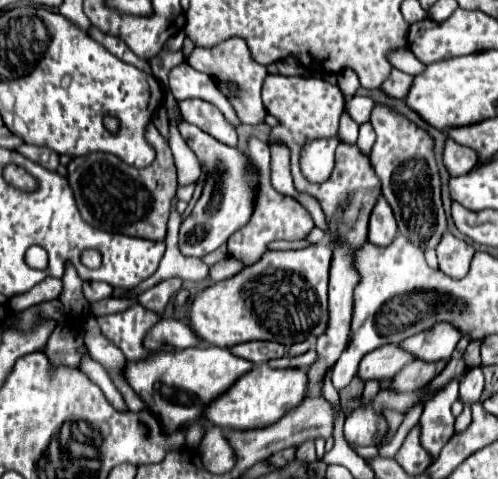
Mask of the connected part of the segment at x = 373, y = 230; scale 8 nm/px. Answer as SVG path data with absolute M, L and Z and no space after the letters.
M380 196L378 204L374 206L374 212L370 216L368 242L374 246L390 246L396 236L398 236L398 228L396 228L394 214L390 212L390 206L386 204L384 196Z

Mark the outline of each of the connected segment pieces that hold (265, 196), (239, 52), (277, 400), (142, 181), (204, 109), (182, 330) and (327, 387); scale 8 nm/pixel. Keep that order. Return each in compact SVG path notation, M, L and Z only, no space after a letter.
M256 162L256 168L260 172L260 196L254 206L254 216L250 218L250 222L244 228L234 232L234 236L230 236L230 240L228 240L228 254L232 258L236 258L238 262L242 262L242 266L256 264L268 250L270 242L304 240L314 228L314 220L312 220L310 212L306 208L302 208L300 202L296 202L292 196L286 196L286 194L280 194L274 190L274 186L270 182L270 162Z
M228 38L212 48L204 48L204 46L196 46L192 50L192 54L188 56L188 64L200 72L206 72L208 76L212 78L218 78L222 82L236 82L240 86L240 94L236 98L232 98L232 106L238 114L238 118L244 122L244 124L260 124L264 122L266 118L266 108L262 104L262 98L260 98L260 90L262 90L262 82L264 78L268 76L268 68L260 62L256 62L250 54L250 48L246 44L244 38Z
M258 364L250 370L250 374L244 374L226 394L222 394L210 408L206 408L206 418L212 424L218 424L220 428L234 428L234 430L252 430L252 428L262 428L278 422L286 412L294 410L304 398L308 390L308 374L300 368L284 368L284 370L274 370L268 364Z
M152 122L146 126L144 136L156 150L156 158L148 168L130 168L112 154L90 152L86 156L76 156L70 160L66 180L72 188L82 220L90 226L136 238L164 240L170 202L176 192L176 166L166 138L156 130Z
M190 98L190 100L178 102L178 104L180 104L180 112L186 122L198 126L202 132L214 136L216 140L220 140L226 146L238 144L236 130L226 122L222 112L214 104L204 102L200 98Z
M166 318L162 320L162 324L150 330L150 336L146 336L146 348L158 348L158 344L174 344L176 348L192 348L202 344L202 340L196 336L194 328L188 322Z
M330 369L326 376L324 376L324 384L322 384L322 396L324 396L328 402L334 402L334 404L338 404L340 396L338 396L338 392L332 388L331 373L332 369Z

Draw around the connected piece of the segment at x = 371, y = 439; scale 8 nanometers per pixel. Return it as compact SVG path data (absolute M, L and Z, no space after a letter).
M362 408L362 412L354 412L344 422L344 438L354 446L374 446L388 430L386 418L370 412L370 408Z

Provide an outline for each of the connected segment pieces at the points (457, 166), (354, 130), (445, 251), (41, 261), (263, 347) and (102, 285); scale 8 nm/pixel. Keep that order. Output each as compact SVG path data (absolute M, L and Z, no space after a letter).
M446 140L446 146L444 146L444 166L448 168L450 176L462 176L466 172L470 172L478 162L478 152L468 148L468 146L462 146L462 144L456 144L454 140Z
M346 110L342 112L342 118L340 118L338 136L342 136L342 140L346 140L346 142L356 142L356 138L358 138L358 124L348 116Z
M446 232L446 236L440 240L440 244L436 248L436 254L438 254L440 270L446 276L458 280L458 278L466 276L474 248L468 242L464 242L464 240L452 236L450 232Z
M32 246L25 255L26 263L31 268L44 270L48 265L47 252L40 246Z
M252 340L252 342L242 342L230 348L232 354L246 358L254 364L258 362L268 362L272 358L282 358L284 356L284 346L278 342L262 342L262 340Z
M84 282L84 296L88 302L108 298L110 292L112 292L112 286L106 282Z

